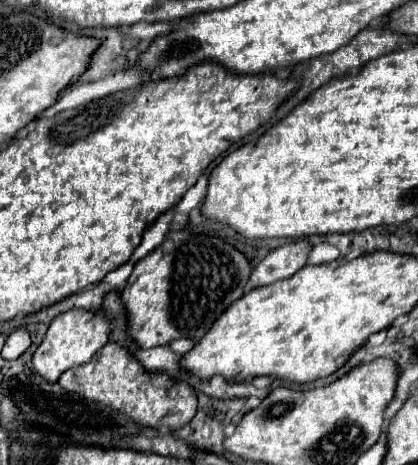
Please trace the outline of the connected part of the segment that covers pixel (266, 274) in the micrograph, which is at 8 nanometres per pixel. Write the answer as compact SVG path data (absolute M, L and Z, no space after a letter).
M298 241L298 243L286 243L278 249L270 251L254 269L250 275L250 285L262 287L276 283L280 279L292 277L298 269L306 265L308 251L312 249L310 243Z

